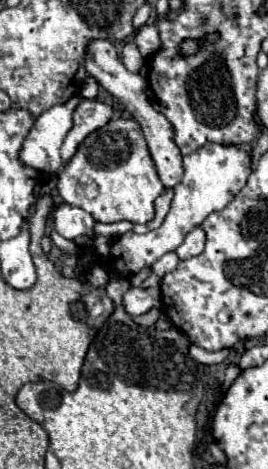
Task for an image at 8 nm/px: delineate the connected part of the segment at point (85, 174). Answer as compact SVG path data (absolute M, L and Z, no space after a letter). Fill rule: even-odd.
M117 118L107 126L91 132L65 170L59 174L59 194L71 206L81 206L97 222L139 222L153 220L153 202L165 190L153 158L149 154L141 126L135 120Z

